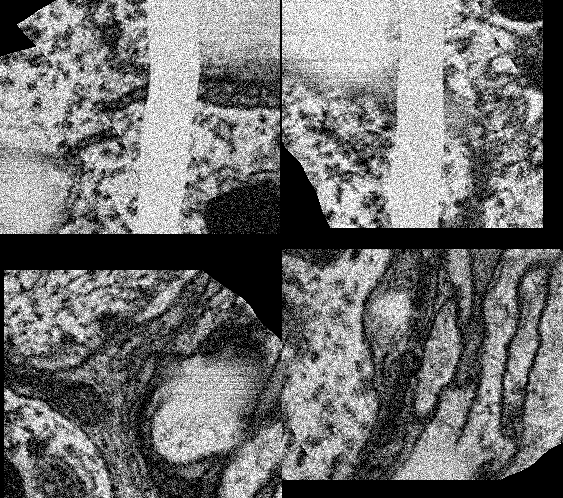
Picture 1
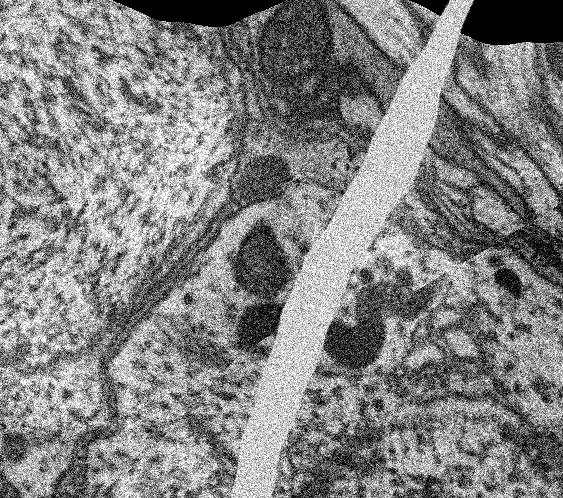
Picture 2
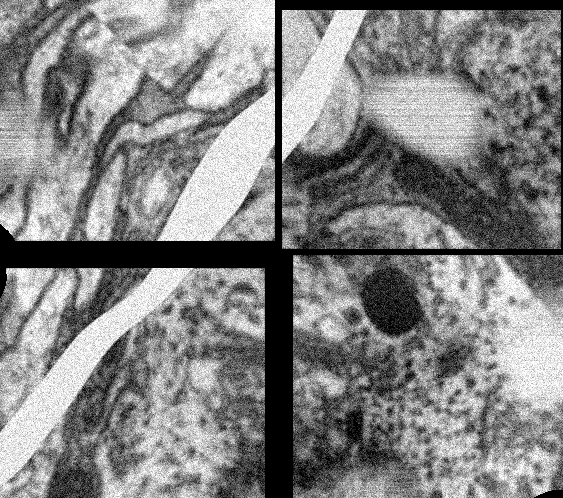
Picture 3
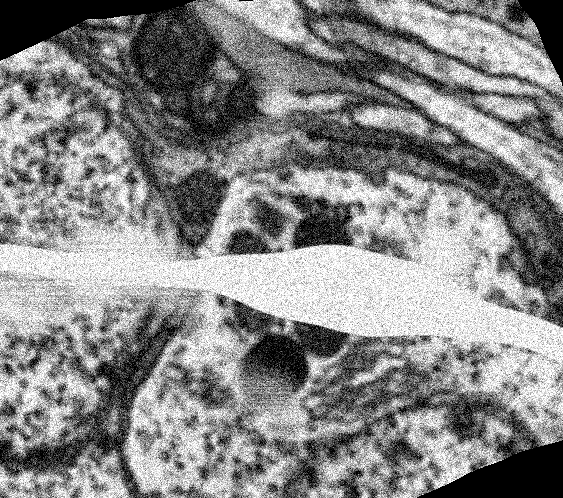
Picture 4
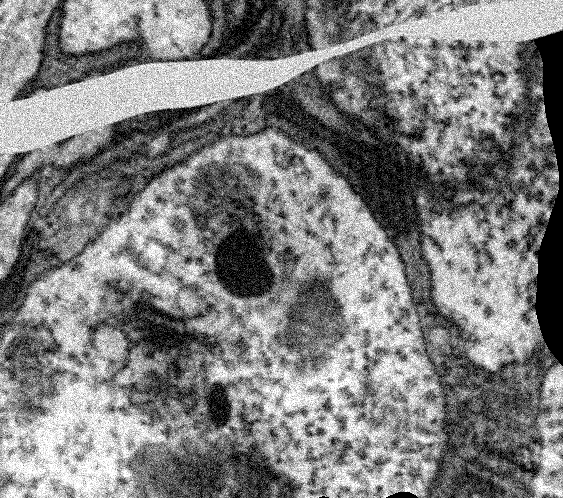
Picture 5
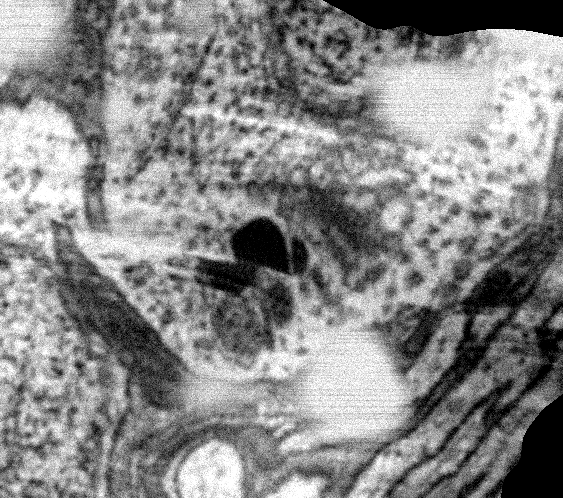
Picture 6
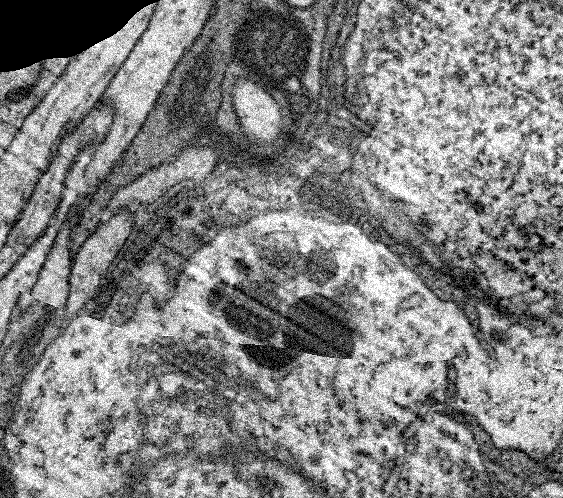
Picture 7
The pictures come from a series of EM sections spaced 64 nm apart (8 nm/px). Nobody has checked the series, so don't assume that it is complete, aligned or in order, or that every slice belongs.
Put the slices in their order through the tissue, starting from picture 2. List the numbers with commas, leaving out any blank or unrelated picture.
2, 4, 7, 1, 6, 3, 5

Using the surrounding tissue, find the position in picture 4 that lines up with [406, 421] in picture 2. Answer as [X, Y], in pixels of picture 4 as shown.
[333, 428]

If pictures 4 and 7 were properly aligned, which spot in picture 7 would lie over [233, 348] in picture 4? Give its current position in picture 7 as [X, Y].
[353, 299]

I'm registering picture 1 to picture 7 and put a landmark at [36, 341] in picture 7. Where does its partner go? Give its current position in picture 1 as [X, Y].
[394, 412]

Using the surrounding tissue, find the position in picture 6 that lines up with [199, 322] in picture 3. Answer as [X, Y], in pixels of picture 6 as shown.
[381, 277]

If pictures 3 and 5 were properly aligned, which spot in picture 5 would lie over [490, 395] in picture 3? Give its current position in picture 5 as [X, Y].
[369, 374]

